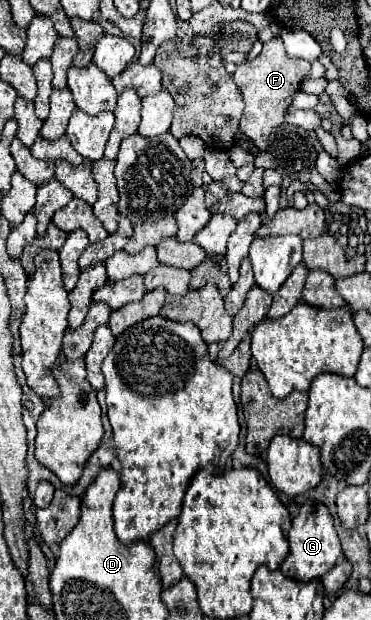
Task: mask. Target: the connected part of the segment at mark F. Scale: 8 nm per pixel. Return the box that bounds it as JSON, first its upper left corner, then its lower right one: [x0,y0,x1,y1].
[234,38,310,150]

